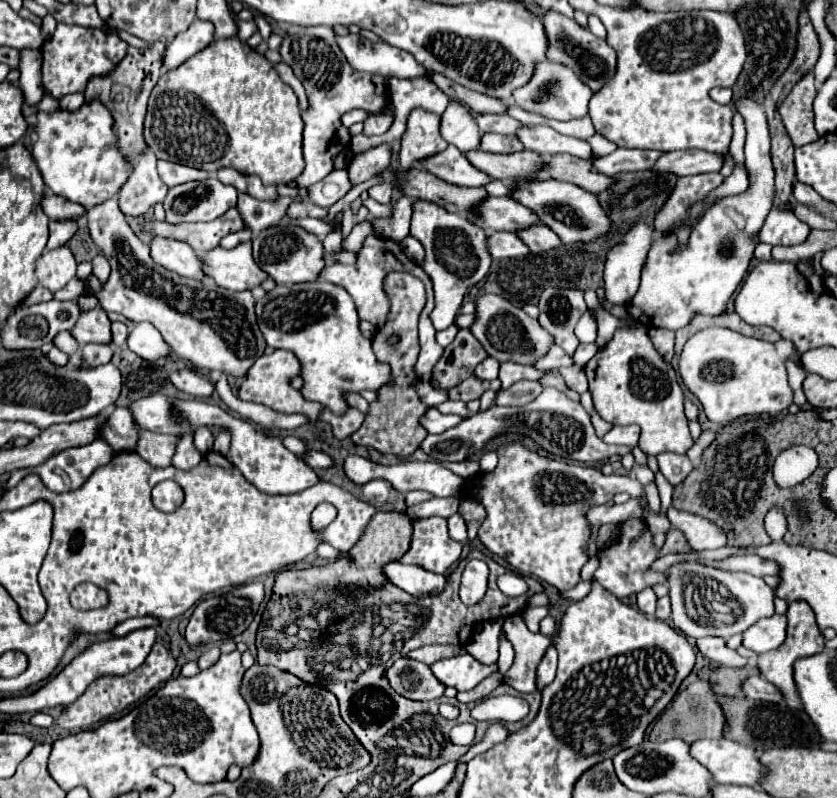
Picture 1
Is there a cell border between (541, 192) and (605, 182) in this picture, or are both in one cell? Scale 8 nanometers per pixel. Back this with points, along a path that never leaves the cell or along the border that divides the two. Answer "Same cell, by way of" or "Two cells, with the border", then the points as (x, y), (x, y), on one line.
Two cells, with the border (547, 177), (552, 180), (572, 182), (598, 195)

